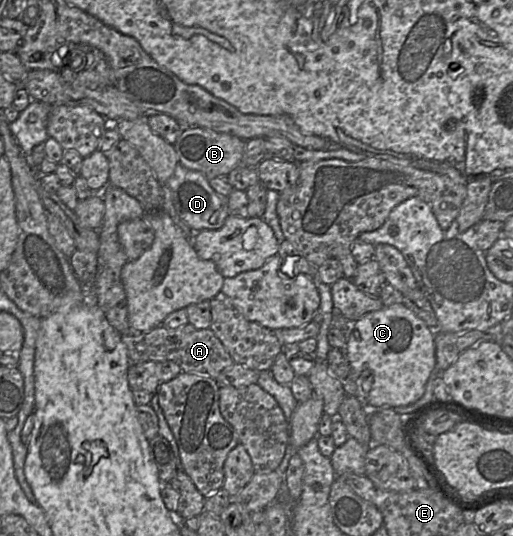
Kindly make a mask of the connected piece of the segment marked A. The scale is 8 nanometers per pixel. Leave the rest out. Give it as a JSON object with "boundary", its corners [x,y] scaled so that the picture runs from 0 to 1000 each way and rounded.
{"boundary":[[[368,601],[345,612],[310,606],[283,619],[238,625],[238,638],[248,647],[253,679],[331,672],[343,675],[357,694],[421,707],[441,685],[458,677],[435,640],[407,610],[384,614]]]}

